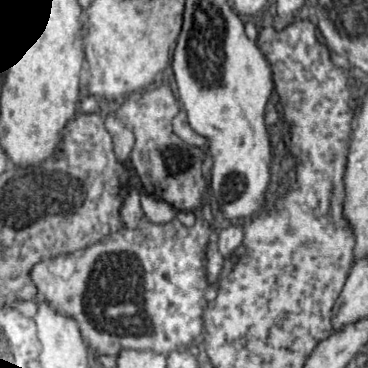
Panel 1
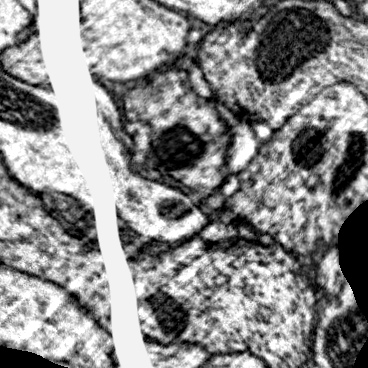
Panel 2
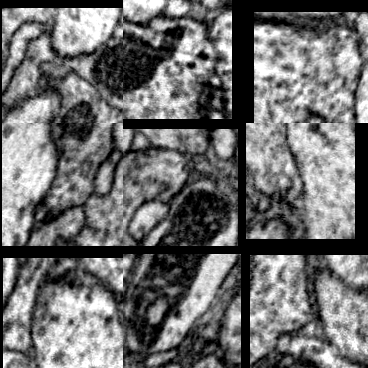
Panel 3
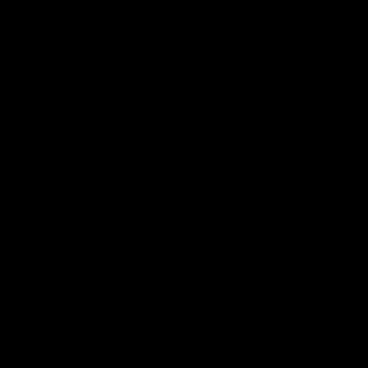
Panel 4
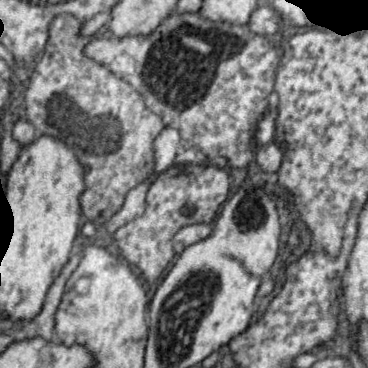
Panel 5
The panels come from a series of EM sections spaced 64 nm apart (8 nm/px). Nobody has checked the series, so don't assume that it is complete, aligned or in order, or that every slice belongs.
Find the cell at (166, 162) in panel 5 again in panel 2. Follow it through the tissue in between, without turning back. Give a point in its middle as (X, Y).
(262, 131)

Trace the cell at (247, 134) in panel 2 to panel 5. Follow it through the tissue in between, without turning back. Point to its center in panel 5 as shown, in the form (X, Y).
(191, 156)

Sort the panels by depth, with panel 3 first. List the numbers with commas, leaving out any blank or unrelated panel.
3, 5, 1, 2

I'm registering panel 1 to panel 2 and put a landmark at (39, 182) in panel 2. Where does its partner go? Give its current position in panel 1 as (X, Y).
(256, 93)

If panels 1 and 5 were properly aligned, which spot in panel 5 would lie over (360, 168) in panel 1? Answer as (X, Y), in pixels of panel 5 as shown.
(363, 270)

